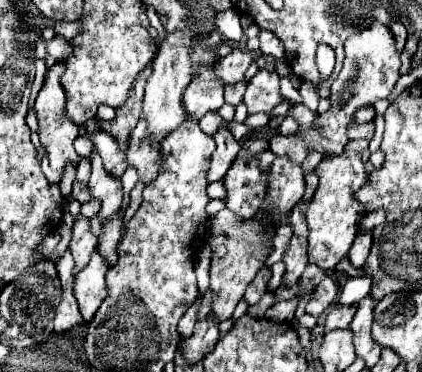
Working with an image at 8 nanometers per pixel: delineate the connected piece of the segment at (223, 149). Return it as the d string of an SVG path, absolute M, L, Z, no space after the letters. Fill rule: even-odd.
M225 127L219 129L219 131L213 135L213 139L215 139L215 143L217 143L217 149L215 149L213 155L211 155L211 165L209 165L209 169L207 169L207 181L209 181L209 183L221 181L221 179L227 175L231 163L235 161L237 153L239 153L239 149L241 149L241 145L233 139L231 131L225 129Z

